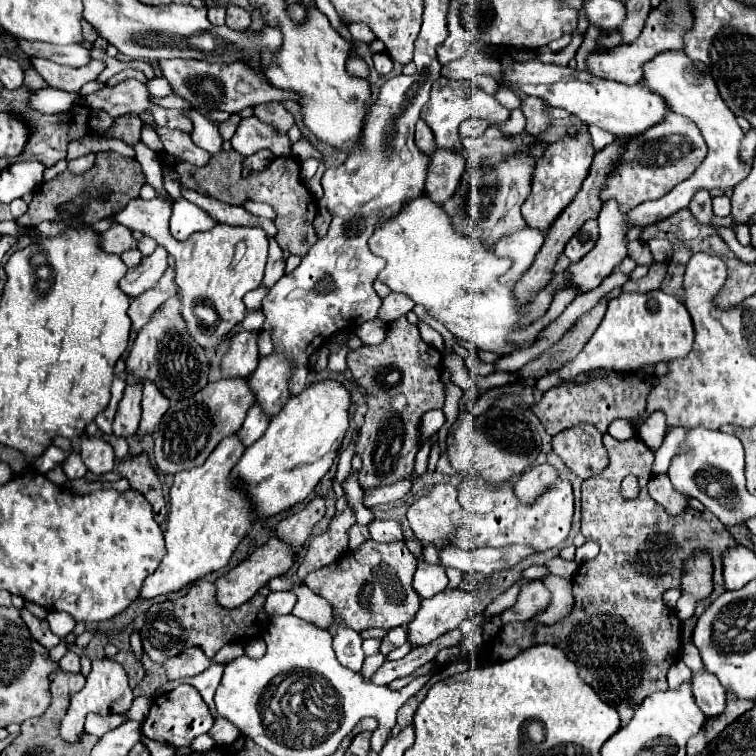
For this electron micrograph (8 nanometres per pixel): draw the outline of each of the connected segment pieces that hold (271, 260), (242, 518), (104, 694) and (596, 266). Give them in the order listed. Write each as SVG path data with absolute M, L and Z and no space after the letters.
M270 238L270 248L268 248L268 264L266 264L266 274L262 280L264 288L270 288L276 284L278 278L284 276L284 256L282 250L278 248L276 240Z
M234 434L218 444L206 464L174 474L174 482L170 486L170 512L164 532L166 556L158 570L144 580L140 598L150 600L162 594L178 592L186 584L228 564L232 552L252 528L252 514L246 494L230 484L230 470L236 466L242 452L244 446Z
M102 658L102 660L94 660L92 662L92 672L90 676L86 678L86 686L76 692L70 700L70 708L66 712L66 716L62 718L60 722L60 738L64 742L80 742L80 736L84 732L84 718L88 712L94 712L94 714L100 714L100 716L108 716L108 714L122 714L122 712L128 712L130 706L132 706L132 690L128 686L128 676L124 672L124 668L120 664L116 664L114 660L110 658Z
M610 202L610 204L606 204L606 206L602 208L602 212L600 212L600 216L598 216L600 238L598 238L596 246L594 246L580 262L568 266L568 276L566 276L566 280L568 280L566 286L568 286L568 288L570 288L570 286L576 286L578 292L584 294L584 292L588 292L588 290L600 286L600 282L602 282L606 276L612 274L612 270L620 264L620 260L628 256L628 252L626 252L628 242L626 242L626 226L624 226L624 220L626 220L626 214L624 214L624 212L618 212L618 204Z

